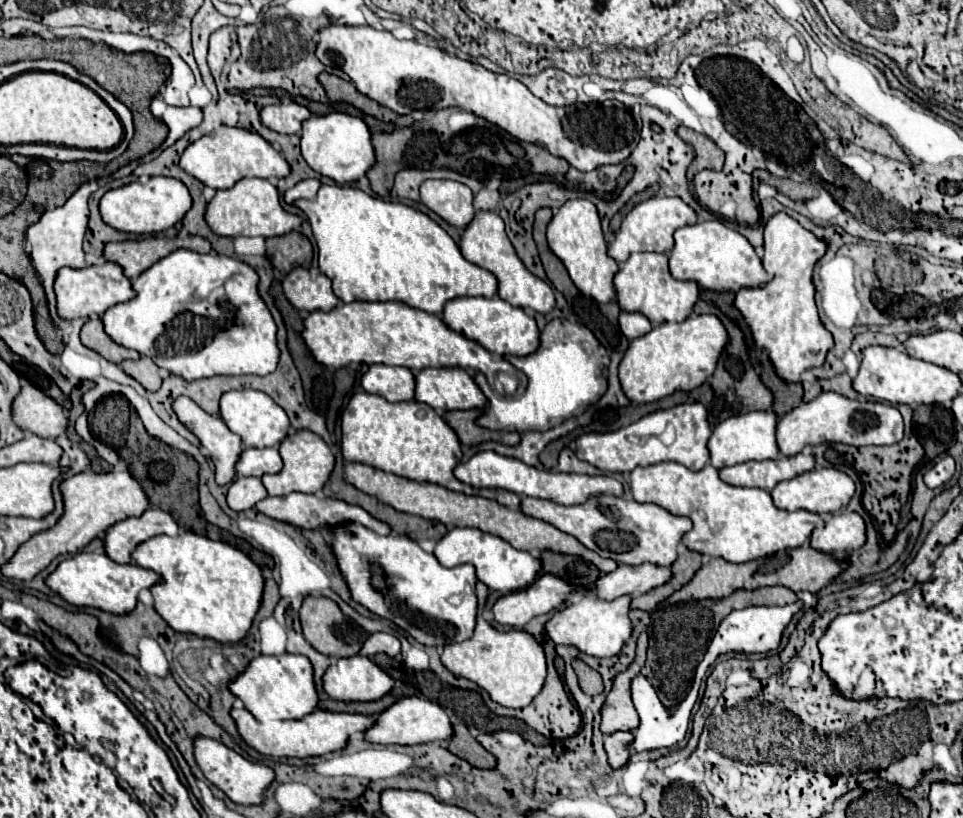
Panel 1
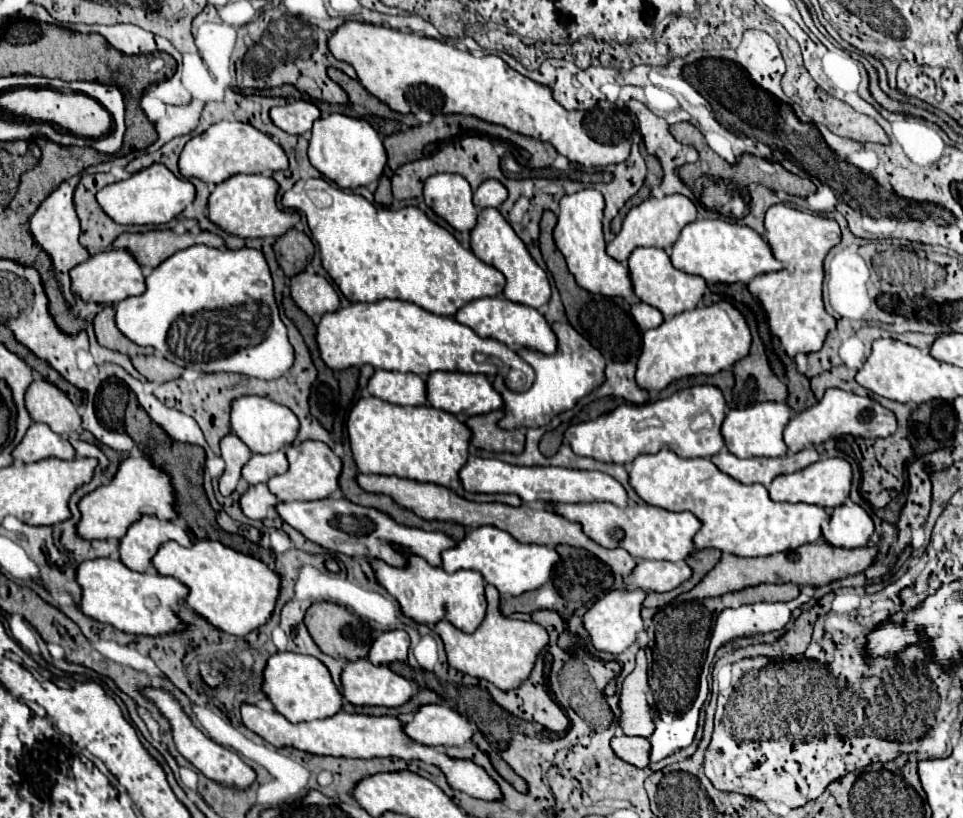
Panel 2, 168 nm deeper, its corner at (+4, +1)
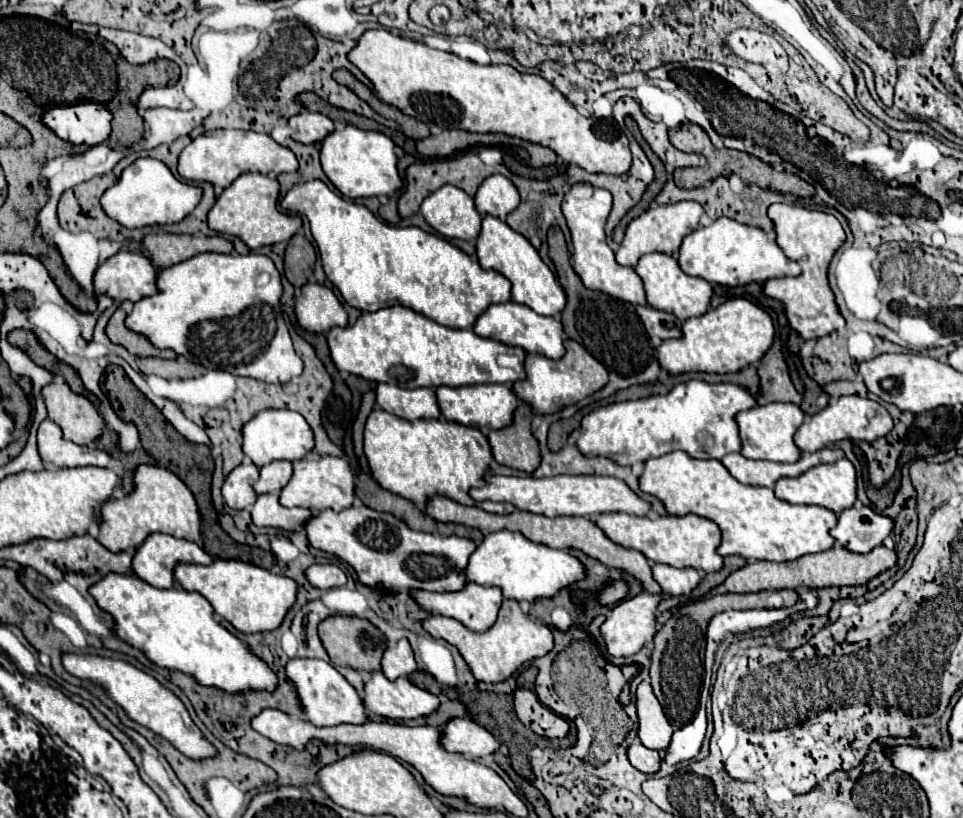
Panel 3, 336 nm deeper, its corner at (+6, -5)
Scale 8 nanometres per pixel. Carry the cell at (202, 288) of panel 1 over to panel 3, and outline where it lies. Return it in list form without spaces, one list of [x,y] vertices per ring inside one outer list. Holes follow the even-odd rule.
[[[235,251],[228,253],[228,255],[222,255],[222,253],[200,253],[200,255],[192,257],[192,259],[186,259],[184,263],[178,263],[178,265],[172,265],[172,267],[166,267],[164,271],[160,271],[160,275],[158,275],[158,293],[152,295],[152,297],[144,297],[138,303],[134,303],[134,311],[128,315],[126,323],[128,323],[128,327],[132,327],[132,331],[148,337],[152,345],[156,345],[160,349],[172,349],[180,357],[196,361],[196,363],[200,363],[200,365],[204,365],[208,369],[222,369],[222,371],[228,371],[232,375],[252,377],[252,379],[260,379],[260,381],[266,381],[266,383],[288,383],[290,379],[294,379],[294,377],[298,377],[302,373],[304,363],[294,353],[292,339],[290,339],[288,327],[286,327],[284,317],[282,317],[282,309],[280,309],[280,295],[282,295],[280,273],[278,273],[278,269],[276,269],[276,265],[274,265],[274,261],[270,257],[258,255],[258,253],[240,255]]]

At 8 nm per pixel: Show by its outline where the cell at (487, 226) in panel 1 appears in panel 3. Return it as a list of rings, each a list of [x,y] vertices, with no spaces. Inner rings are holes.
[[[486,215],[482,221],[482,231],[476,241],[476,253],[482,269],[494,269],[502,273],[512,283],[512,299],[516,303],[532,307],[538,315],[556,315],[566,307],[566,293],[550,267],[540,259],[534,245],[518,231],[508,227],[508,223]]]

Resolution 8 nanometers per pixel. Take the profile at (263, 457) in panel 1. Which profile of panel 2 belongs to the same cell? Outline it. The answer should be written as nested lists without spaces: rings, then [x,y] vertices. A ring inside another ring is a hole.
[[[274,451],[266,455],[252,455],[250,461],[242,467],[242,477],[250,483],[266,483],[274,475],[282,475],[288,469],[284,451]]]

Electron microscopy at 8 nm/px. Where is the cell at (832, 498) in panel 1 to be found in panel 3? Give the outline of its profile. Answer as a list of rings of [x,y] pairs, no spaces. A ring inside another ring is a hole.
[[[844,457],[838,459],[834,463],[826,463],[826,465],[816,465],[812,469],[808,469],[804,475],[794,477],[794,479],[780,479],[774,485],[774,493],[778,499],[784,499],[788,503],[798,503],[798,505],[820,505],[826,507],[834,513],[840,513],[848,507],[854,505],[856,501],[856,471],[854,465]]]

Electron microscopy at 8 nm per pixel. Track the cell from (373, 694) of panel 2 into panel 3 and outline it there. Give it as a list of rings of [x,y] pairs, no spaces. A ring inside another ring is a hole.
[[[376,671],[366,681],[364,705],[370,713],[386,719],[416,719],[434,713],[442,699],[426,689],[410,683],[408,677],[388,681],[384,673]]]

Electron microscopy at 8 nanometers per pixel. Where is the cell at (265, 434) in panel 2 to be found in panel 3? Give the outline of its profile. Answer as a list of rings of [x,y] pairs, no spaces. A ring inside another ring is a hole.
[[[266,409],[260,411],[252,421],[248,421],[242,429],[244,435],[244,453],[246,457],[252,459],[252,463],[256,467],[264,467],[272,461],[278,459],[286,459],[286,461],[296,461],[306,457],[312,449],[314,449],[314,433],[312,427],[308,425],[308,421],[296,413],[296,411],[288,411],[288,409]]]

